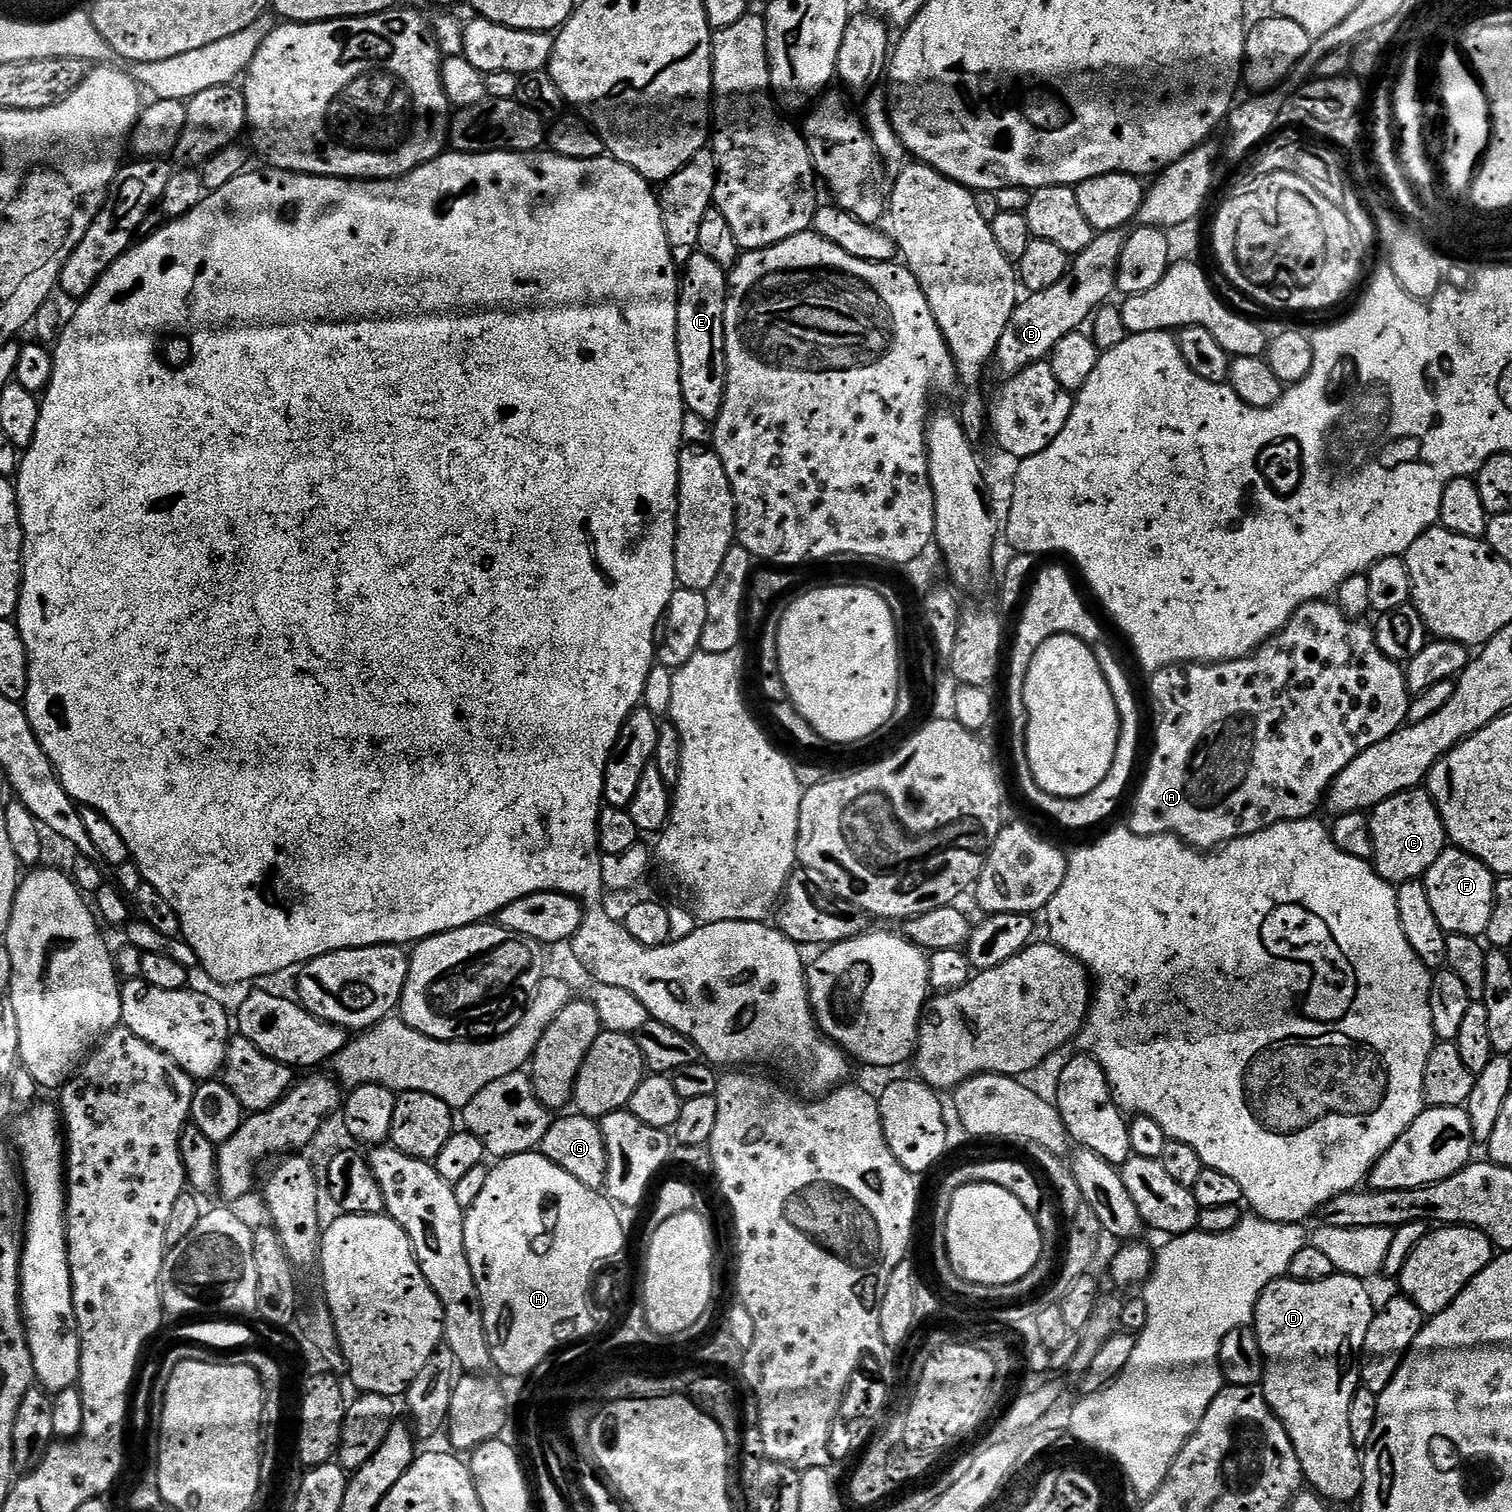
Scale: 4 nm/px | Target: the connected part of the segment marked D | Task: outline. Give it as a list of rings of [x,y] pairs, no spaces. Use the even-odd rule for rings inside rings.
[[[1333,1274],[1318,1282],[1302,1282],[1291,1278],[1281,1278],[1270,1282],[1266,1286],[1266,1290],[1262,1290],[1262,1294],[1256,1303],[1256,1315],[1254,1317],[1256,1337],[1262,1346],[1262,1354],[1264,1355],[1262,1391],[1266,1402],[1272,1407],[1274,1415],[1282,1422],[1282,1426],[1294,1446],[1294,1454],[1298,1454],[1298,1462],[1302,1466],[1302,1474],[1304,1475],[1303,1483],[1317,1496],[1321,1496],[1323,1500],[1329,1501],[1336,1506],[1348,1504],[1351,1500],[1352,1503],[1359,1501],[1360,1491],[1364,1485],[1362,1456],[1357,1449],[1354,1438],[1350,1438],[1350,1402],[1354,1398],[1357,1388],[1361,1387],[1358,1357],[1363,1353],[1366,1330],[1370,1330],[1370,1322],[1374,1315],[1372,1296],[1368,1293],[1368,1288],[1364,1284],[1367,1283],[1361,1277],[1345,1276],[1343,1274]]]

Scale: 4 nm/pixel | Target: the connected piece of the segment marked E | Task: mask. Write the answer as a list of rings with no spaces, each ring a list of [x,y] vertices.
[[[696,251],[690,262],[683,265],[680,281],[680,301],[678,302],[678,366],[682,382],[684,407],[700,420],[715,422],[724,405],[724,391],[728,385],[728,367],[726,366],[726,302],[728,301],[729,273],[710,254]]]

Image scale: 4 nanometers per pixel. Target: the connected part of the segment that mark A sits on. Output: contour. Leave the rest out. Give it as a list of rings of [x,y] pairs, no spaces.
[[[1331,599],[1311,600],[1292,615],[1281,632],[1271,636],[1251,656],[1243,656],[1240,660],[1222,660],[1219,664],[1173,666],[1151,673],[1152,696],[1160,707],[1160,721],[1156,724],[1156,749],[1152,752],[1152,761],[1136,792],[1136,805],[1132,808],[1130,821],[1132,832],[1139,836],[1177,836],[1197,850],[1215,850],[1240,836],[1258,834],[1270,826],[1281,824],[1283,820],[1309,819],[1319,804],[1321,807],[1329,786],[1336,781],[1338,774],[1342,774],[1342,770],[1346,770],[1346,766],[1350,766],[1358,754],[1405,727],[1408,720],[1410,693],[1404,681],[1404,668],[1378,650],[1373,625],[1364,623],[1347,616]]]

